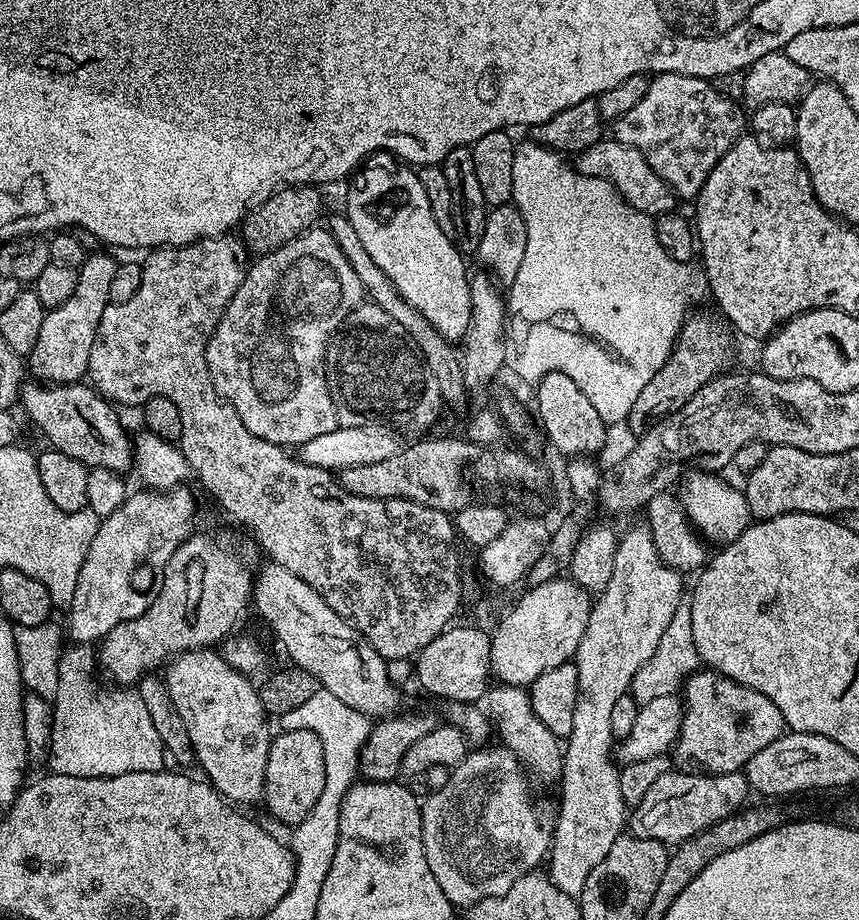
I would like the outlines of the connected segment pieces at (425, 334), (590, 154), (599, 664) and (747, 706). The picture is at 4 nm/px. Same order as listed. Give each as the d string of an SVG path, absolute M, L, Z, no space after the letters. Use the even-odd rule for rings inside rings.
M340 214L340 216L334 217L332 221L327 221L326 227L338 242L342 254L346 254L350 266L354 266L354 274L358 274L358 280L362 282L367 299L371 303L377 304L382 310L386 310L386 314L394 317L398 326L402 326L402 330L406 330L409 338L419 346L430 374L434 374L434 378L438 382L438 394L441 401L447 407L448 404L452 408L462 407L470 396L470 389L464 381L457 345L451 340L442 338L442 334L438 334L438 330L434 330L434 326L430 326L430 322L426 322L426 318L422 318L419 310L410 306L410 302L406 302L402 298L402 294L398 294L398 290L394 290L394 282L390 282L390 278L386 278L386 274L382 274L382 269L374 263L374 258L370 258L370 254L366 254L366 246L362 246L358 234L354 234L354 226L348 221L347 215Z
M601 138L598 142L594 142L594 146L578 153L574 160L574 167L583 176L610 182L620 193L621 198L628 201L643 215L655 218L677 207L678 200L671 186L653 170L650 162L646 162L646 158L642 158L638 150L626 146L621 140Z
M647 523L634 525L625 536L623 533L617 539L614 574L610 574L606 590L595 597L586 634L582 634L582 642L578 642L574 657L578 670L578 702L574 702L574 730L570 730L562 748L564 772L558 785L560 817L556 820L556 829L553 827L550 832L550 855L546 860L546 872L552 884L567 896L579 897L590 870L594 870L594 866L598 866L598 862L610 854L610 846L614 846L616 839L625 831L626 805L620 789L620 768L614 759L610 714L618 698L629 695L631 680L658 648L662 634L682 602L683 596L680 595L684 592L684 580L681 573L658 558L658 550L654 550L654 540L650 538Z
M693 672L684 681L682 703L684 717L674 753L688 763L685 765L701 764L704 767L701 769L708 774L741 771L758 750L766 750L786 728L778 706L774 706L766 694L758 694L758 690L742 686L721 672Z

